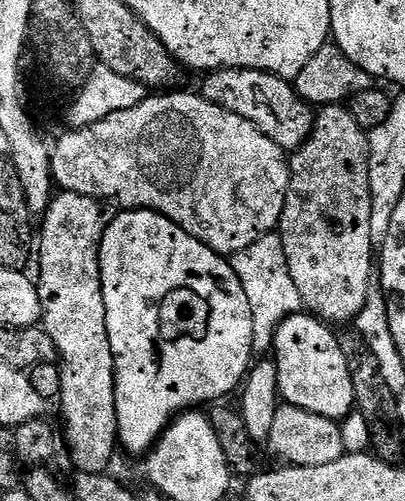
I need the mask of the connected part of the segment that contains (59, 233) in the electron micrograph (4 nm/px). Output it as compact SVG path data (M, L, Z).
M60 193L51 200L42 215L44 224L38 227L38 255L40 251L40 279L36 283L38 297L42 301L44 332L54 341L56 354L62 364L62 393L59 402L64 403L64 423L68 426L68 443L72 446L72 459L81 472L107 472L112 454L118 451L116 434L116 402L114 385L116 370L110 349L110 337L106 333L106 301L100 280L100 242L106 233L110 215L104 212L105 204L90 195Z

